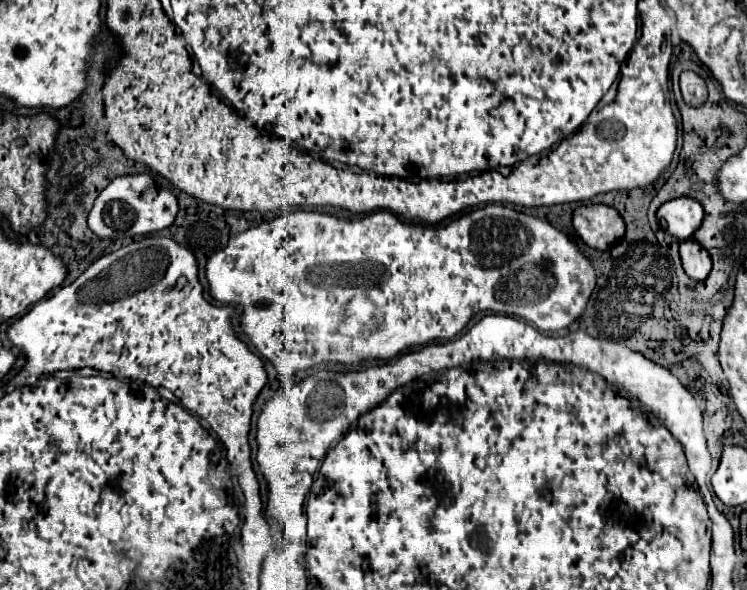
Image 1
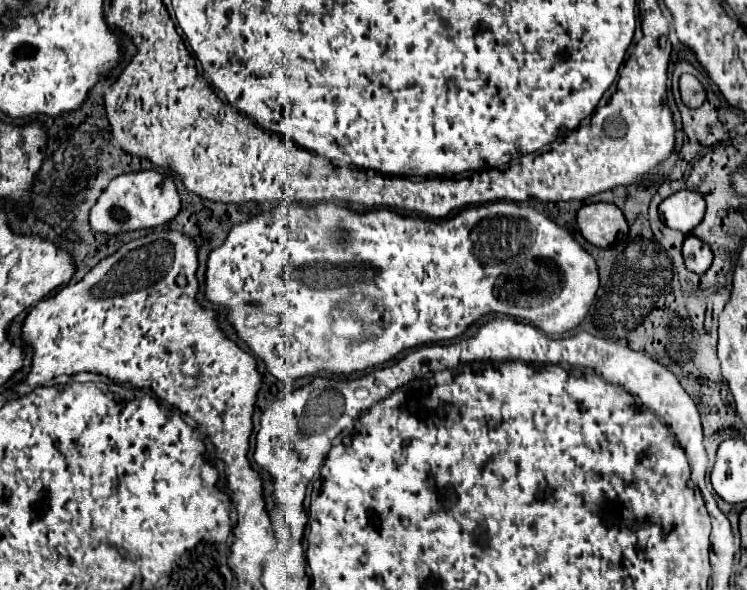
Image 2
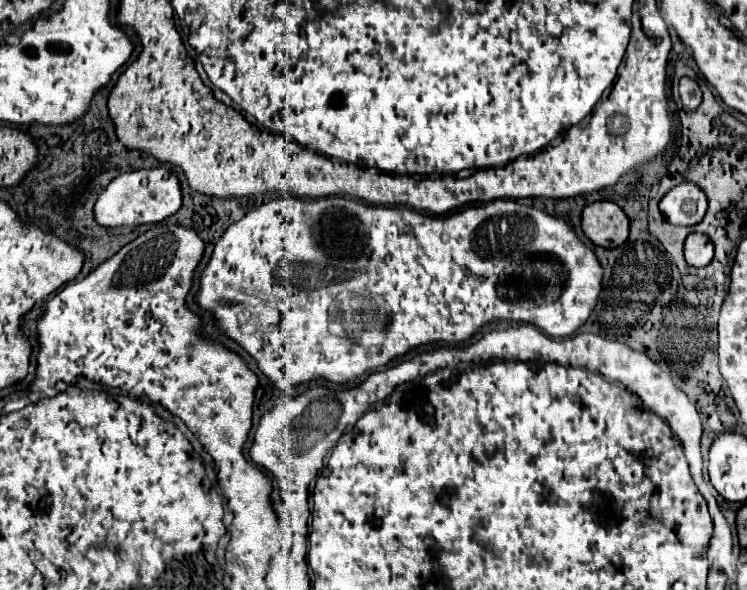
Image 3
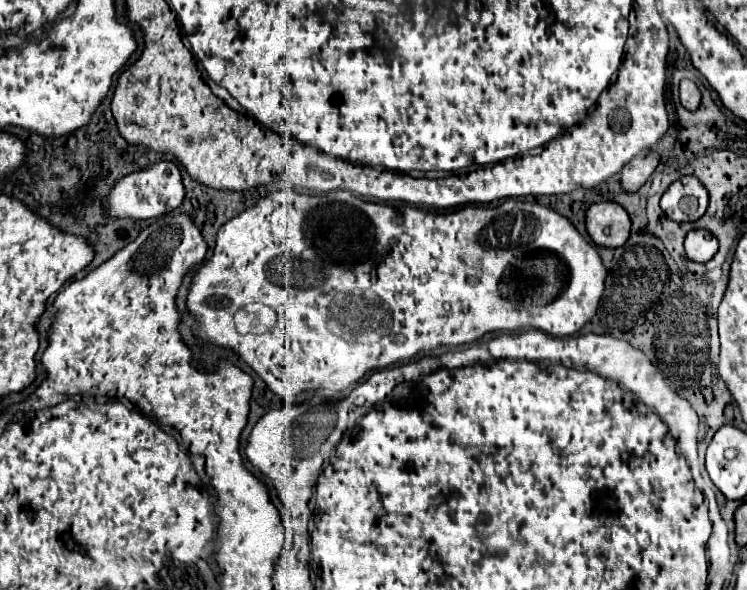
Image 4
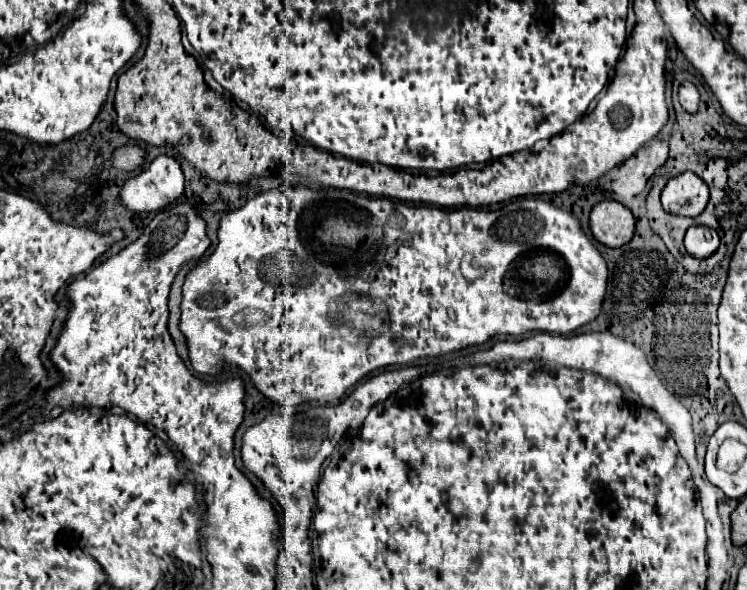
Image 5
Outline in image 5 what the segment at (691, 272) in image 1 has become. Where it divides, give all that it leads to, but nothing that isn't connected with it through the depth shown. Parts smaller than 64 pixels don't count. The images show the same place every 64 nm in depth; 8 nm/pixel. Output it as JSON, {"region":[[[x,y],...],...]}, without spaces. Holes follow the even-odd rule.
{"region":[[[692,226],[692,228],[688,228],[688,232],[686,232],[684,246],[686,246],[686,250],[688,250],[690,256],[694,256],[694,258],[698,258],[698,260],[704,260],[704,258],[712,256],[712,254],[718,250],[720,238],[718,238],[716,230],[712,230],[712,228]]]}

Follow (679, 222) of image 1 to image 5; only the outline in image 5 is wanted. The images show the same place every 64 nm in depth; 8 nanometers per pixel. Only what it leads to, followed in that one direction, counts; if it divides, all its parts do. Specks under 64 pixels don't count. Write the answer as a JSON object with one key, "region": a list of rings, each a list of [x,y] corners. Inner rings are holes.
{"region":[[[684,172],[668,180],[662,190],[662,206],[676,216],[696,218],[708,204],[708,186],[694,172]]]}

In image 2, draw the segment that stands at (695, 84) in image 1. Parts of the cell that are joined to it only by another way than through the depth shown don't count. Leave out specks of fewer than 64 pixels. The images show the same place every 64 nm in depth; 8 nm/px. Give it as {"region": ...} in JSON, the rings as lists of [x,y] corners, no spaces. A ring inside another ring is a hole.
{"region":[[[692,74],[680,76],[680,94],[682,94],[682,102],[690,108],[698,108],[706,100],[706,90],[698,82],[698,78]]]}

